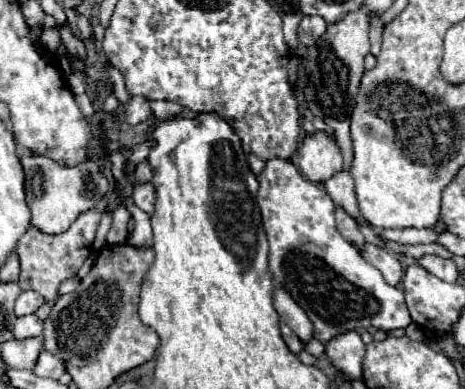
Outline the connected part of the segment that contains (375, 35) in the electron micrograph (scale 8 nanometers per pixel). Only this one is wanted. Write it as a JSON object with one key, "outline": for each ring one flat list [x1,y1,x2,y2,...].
{"outline":[[374,16,374,18,372,18,372,24,370,24,370,44,372,44,370,52,372,52,374,56,378,56,380,46,382,46,382,28,384,28,382,18]]}

